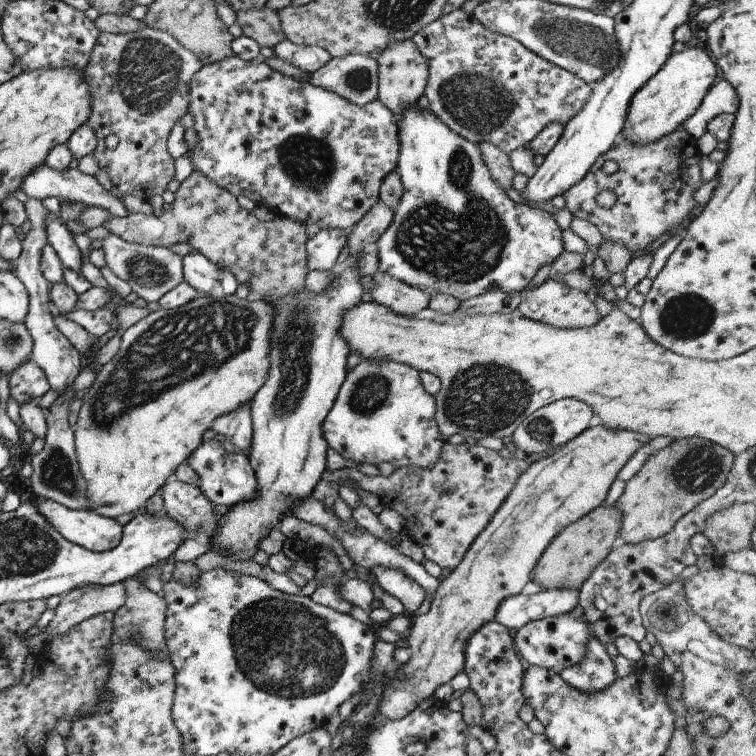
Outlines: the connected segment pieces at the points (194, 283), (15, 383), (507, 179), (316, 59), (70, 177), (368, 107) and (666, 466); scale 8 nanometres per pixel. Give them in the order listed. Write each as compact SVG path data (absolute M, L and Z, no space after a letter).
M193 251L182 258L182 278L191 288L203 293L210 292L215 282L220 281L221 272L205 256Z
M29 360L19 364L9 374L8 388L9 395L17 405L29 400L37 401L50 390L43 370Z
M479 142L477 148L491 179L504 191L511 188L511 178L515 172L510 165L508 154L489 142Z
M284 39L272 47L275 57L285 60L291 66L297 67L307 74L319 70L327 64L330 57L328 53L319 46L295 45Z
M39 164L37 168L33 168L29 174L25 174L21 178L19 184L21 190L27 197L33 199L44 199L54 197L57 200L67 200L67 202L77 202L85 207L99 207L107 210L110 216L122 217L128 214L126 207L119 198L111 195L109 190L105 190L93 176L82 174L77 169L67 168L66 170L52 170L44 164Z
M230 55L223 60L202 65L189 82L188 98L189 105L187 112L193 117L193 129L197 134L197 144L188 150L187 157L191 162L193 170L201 172L209 182L213 182L218 188L229 192L233 197L240 195L249 198L256 205L265 202L265 208L269 208L274 214L285 216L293 222L299 222L304 226L317 224L321 228L339 228L345 230L354 226L369 208L376 204L379 186L389 172L396 171L396 163L399 152L397 137L398 120L385 106L382 106L376 99L363 106L351 104L340 98L335 92L323 90L323 88L312 86L308 81L297 82L293 78L283 76L278 71L271 70L263 60L241 61L237 56Z
M697 437L673 439L669 445L659 449L655 454L649 455L641 468L625 481L622 494L612 505L622 516L618 536L623 538L625 543L635 544L642 540L653 540L667 534L681 516L689 512L698 502L709 498L725 484L733 459L734 454L726 448Z

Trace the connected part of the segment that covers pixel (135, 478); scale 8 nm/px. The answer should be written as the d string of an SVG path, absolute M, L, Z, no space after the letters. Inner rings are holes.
M230 295L216 299L197 296L194 300L178 308L148 312L141 320L137 320L133 326L119 332L120 340L117 353L109 362L105 362L97 368L91 386L83 392L82 404L77 412L77 422L73 426L76 462L79 473L85 480L85 500L89 500L85 509L89 509L98 516L111 519L129 512L137 512L147 499L159 492L161 486L165 484L167 477L173 474L175 468L182 464L195 448L199 447L203 433L209 429L217 416L227 414L227 412L235 410L235 406L239 408L245 402L250 402L253 399L257 390L267 380L267 370L269 370L267 352L269 352L271 320L273 320L273 308L263 297L239 299Z

